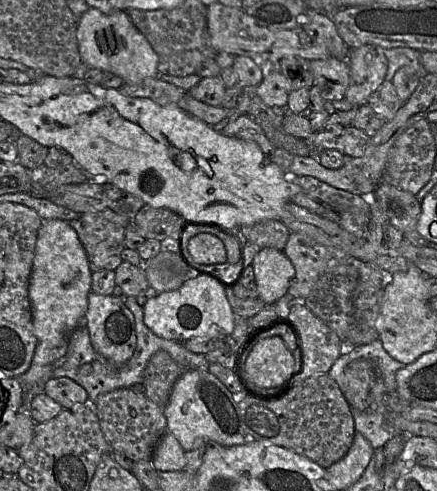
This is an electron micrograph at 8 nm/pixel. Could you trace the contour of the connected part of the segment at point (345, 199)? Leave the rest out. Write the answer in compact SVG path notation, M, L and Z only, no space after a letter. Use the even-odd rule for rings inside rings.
M291 176L291 179L301 187L301 192L291 199L292 203L339 224L343 229L358 238L365 236L370 219L370 200L359 194L334 188L311 176Z

